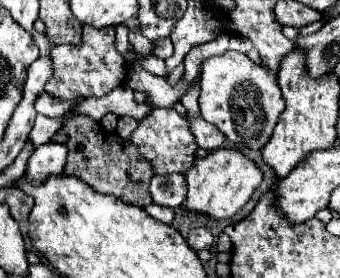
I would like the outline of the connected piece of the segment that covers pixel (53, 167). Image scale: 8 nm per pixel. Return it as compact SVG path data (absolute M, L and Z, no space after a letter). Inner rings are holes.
M55 142L43 144L39 146L25 168L25 180L29 180L31 184L43 184L51 174L61 174L63 164L65 164L65 156L67 156L67 148Z

